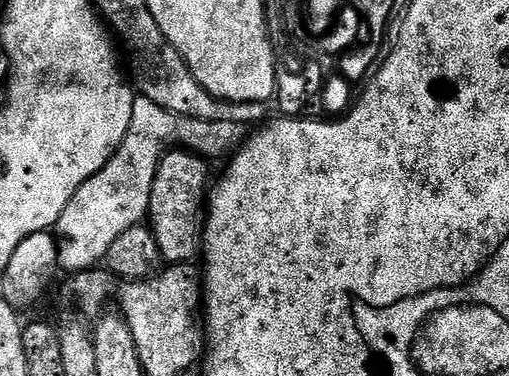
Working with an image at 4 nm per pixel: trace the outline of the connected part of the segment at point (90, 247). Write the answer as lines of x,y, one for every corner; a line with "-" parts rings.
137,97
134,101
134,112
130,120
130,128
122,140
122,144
114,152
114,156
101,168
97,174
90,176
82,188
66,204
66,212
56,222
54,227
55,237
60,248
60,270
66,272
79,272
99,267
110,252
110,244
122,236
130,228
141,225
148,217
150,204
150,188
154,184
154,176
158,172
161,158
173,148
187,150
199,158
213,160
221,158
227,160
244,145
250,133
249,127
242,124
233,124
231,120
194,120
190,116
172,114
166,108
154,104
154,100

